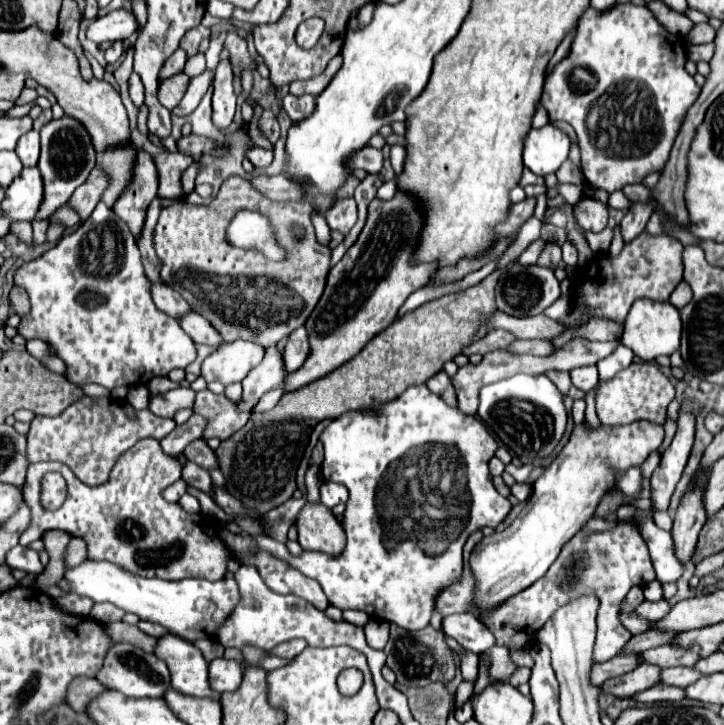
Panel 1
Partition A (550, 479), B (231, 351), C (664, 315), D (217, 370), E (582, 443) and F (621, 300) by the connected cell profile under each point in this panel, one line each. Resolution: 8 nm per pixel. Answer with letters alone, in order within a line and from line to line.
A E
B D
C
F

